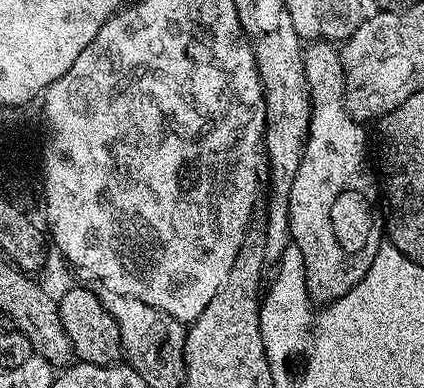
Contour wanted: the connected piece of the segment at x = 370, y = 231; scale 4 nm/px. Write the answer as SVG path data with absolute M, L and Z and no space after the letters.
M331 41L312 42L303 52L303 68L311 94L311 120L301 163L297 165L297 177L293 180L293 193L289 193L291 242L304 259L307 292L315 305L326 305L345 297L345 293L365 277L369 265L373 265L373 257L377 257L377 249L385 242L381 187L367 160L367 131L363 128L366 126L348 114L343 105L339 52L340 48Z

